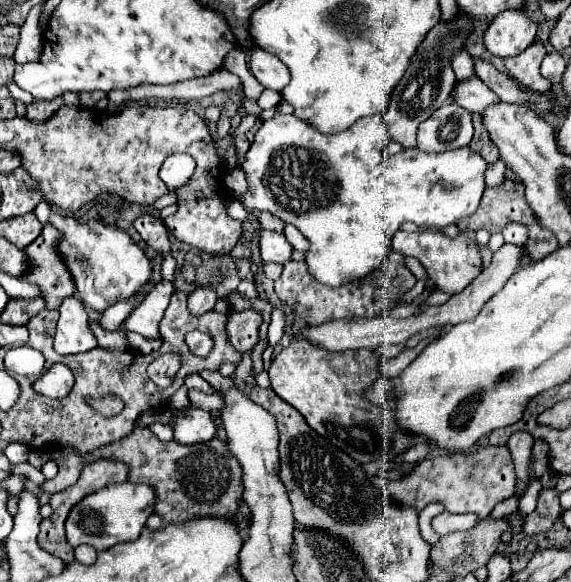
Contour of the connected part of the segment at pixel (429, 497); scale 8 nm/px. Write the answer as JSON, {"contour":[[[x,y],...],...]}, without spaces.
{"contour":[[[482,446],[474,456],[426,456],[418,468],[406,474],[402,480],[384,482],[382,478],[374,480],[382,492],[400,504],[410,504],[416,510],[422,510],[428,502],[442,502],[448,512],[476,512],[480,518],[488,516],[492,508],[510,496],[516,494],[516,470],[512,456],[506,446]]]}

